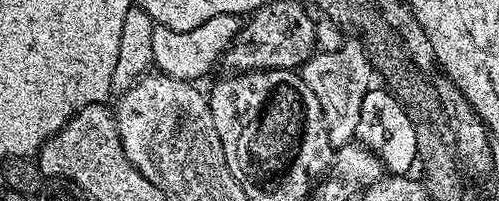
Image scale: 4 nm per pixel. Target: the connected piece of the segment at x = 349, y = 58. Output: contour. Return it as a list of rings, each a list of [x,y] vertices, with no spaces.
[[[347,38],[341,48],[332,53],[316,51],[302,64],[301,75],[305,86],[313,90],[313,98],[321,102],[321,114],[325,118],[332,149],[352,143],[357,137],[357,122],[361,122],[361,102],[365,102],[365,94],[373,87],[371,59],[362,43]]]

